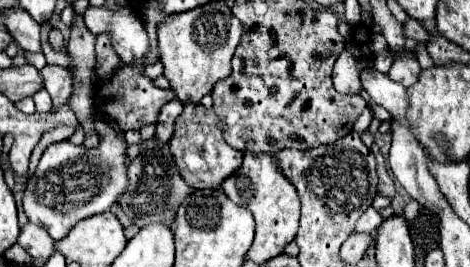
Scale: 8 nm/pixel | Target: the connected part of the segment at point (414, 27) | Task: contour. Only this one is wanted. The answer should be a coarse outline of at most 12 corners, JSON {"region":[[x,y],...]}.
{"region":[[406,19],[404,33],[416,41],[430,39],[426,31],[416,19]]}

